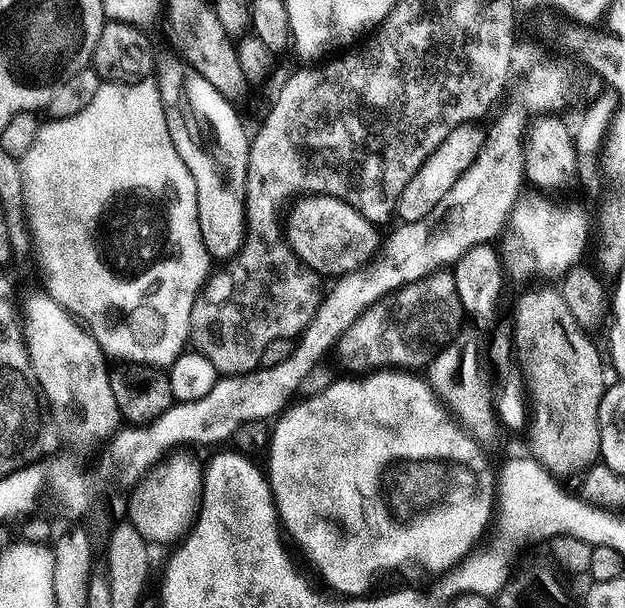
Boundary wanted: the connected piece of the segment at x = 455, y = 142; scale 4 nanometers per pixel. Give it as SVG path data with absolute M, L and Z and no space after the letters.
M474 123L456 126L426 156L424 163L410 176L404 191L398 196L396 217L399 222L424 219L424 215L428 215L428 211L432 211L432 207L436 207L436 203L440 203L440 199L444 199L444 195L448 195L448 191L452 191L456 179L460 179L460 175L464 175L464 171L468 171L468 167L476 159L478 148L482 146L484 133L478 128L479 126Z

